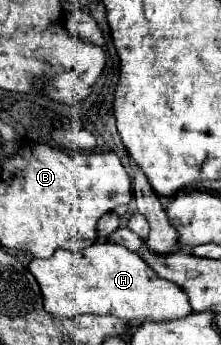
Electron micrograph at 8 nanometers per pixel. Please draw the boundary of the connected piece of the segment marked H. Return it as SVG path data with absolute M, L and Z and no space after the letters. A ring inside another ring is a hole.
M95 243L81 251L57 249L49 259L33 259L29 271L41 287L45 309L57 319L73 319L91 313L113 315L123 321L141 317L151 321L173 321L191 313L185 291L157 277L135 251L123 245Z

